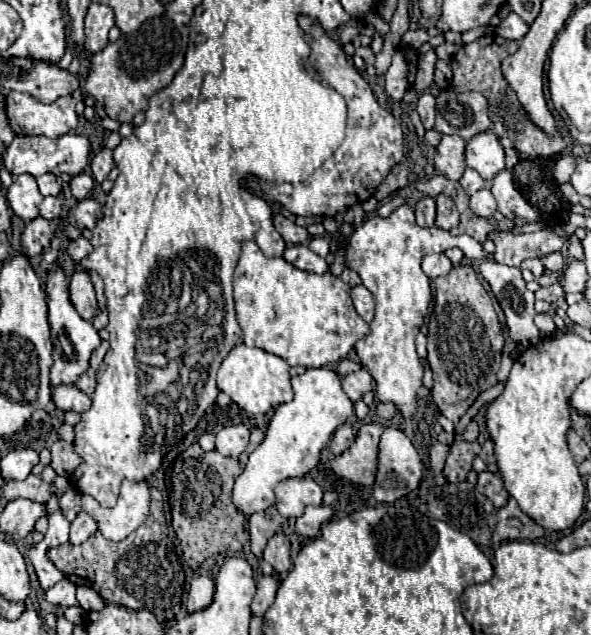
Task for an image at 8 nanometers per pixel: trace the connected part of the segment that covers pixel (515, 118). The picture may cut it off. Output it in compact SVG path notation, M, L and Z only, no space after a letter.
M487 34L477 38L471 44L465 44L451 60L451 68L453 68L453 80L451 80L451 88L455 92L481 92L485 98L489 98L489 108L491 108L491 122L493 122L493 130L499 138L509 138L517 152L525 158L537 158L537 156L553 156L559 154L565 148L563 138L551 138L545 132L539 132L539 128L535 128L535 124L531 124L531 120L527 120L527 112L523 112L515 92L509 88L509 84L505 82L503 74L501 74L501 62L511 56L517 50L517 44L511 40L505 40L501 36L495 34Z

